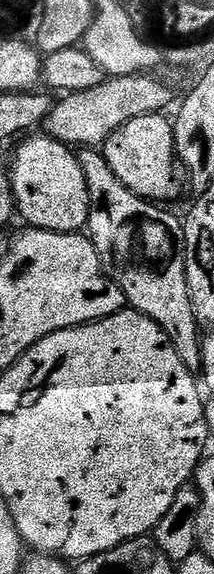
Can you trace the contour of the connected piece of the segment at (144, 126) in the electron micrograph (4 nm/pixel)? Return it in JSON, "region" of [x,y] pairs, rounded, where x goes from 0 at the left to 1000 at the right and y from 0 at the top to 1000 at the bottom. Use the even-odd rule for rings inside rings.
{"region":[[[780,200],[668,202],[589,213],[514,240],[491,244],[477,263],[514,296],[542,308],[668,348],[766,352],[804,347],[841,331],[846,298],[822,275],[813,216]]]}

